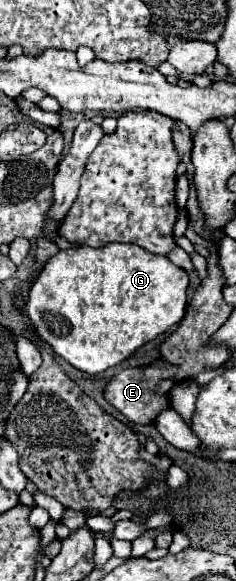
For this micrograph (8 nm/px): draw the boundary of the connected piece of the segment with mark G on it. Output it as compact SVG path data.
M109 243L97 249L83 245L59 251L53 259L49 259L29 289L25 311L39 337L49 343L59 357L83 373L97 375L119 365L139 347L177 325L185 315L187 285L187 271L173 265L165 255L159 257L137 245L125 243Z

